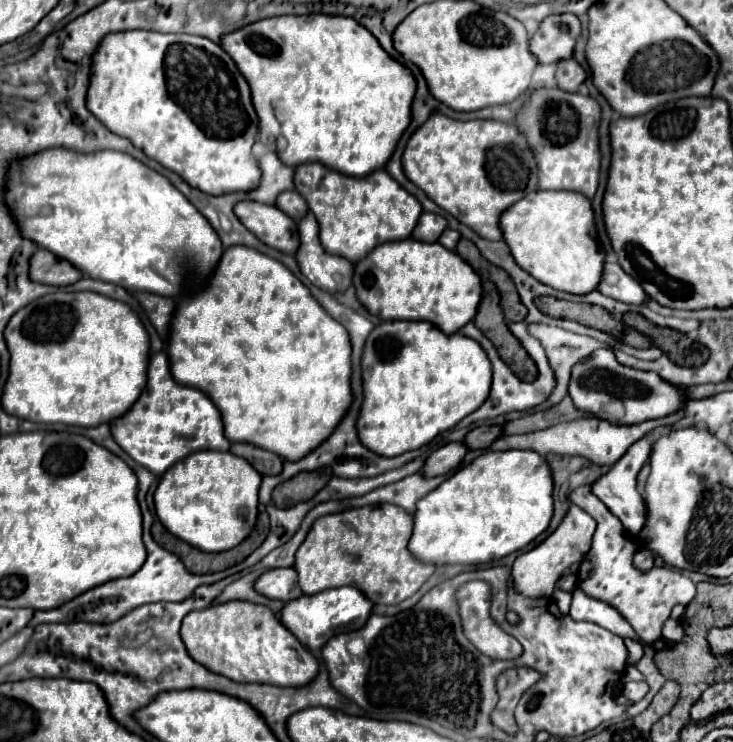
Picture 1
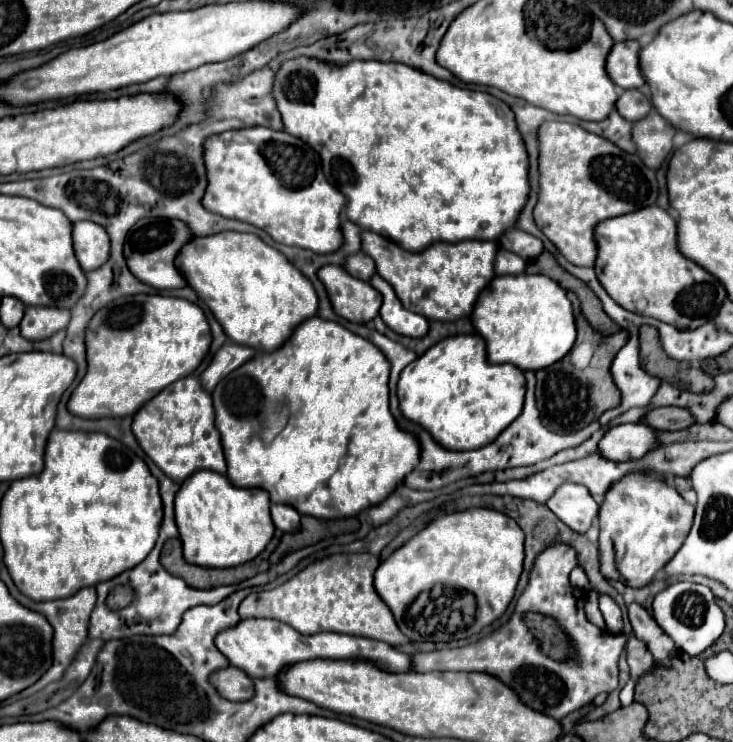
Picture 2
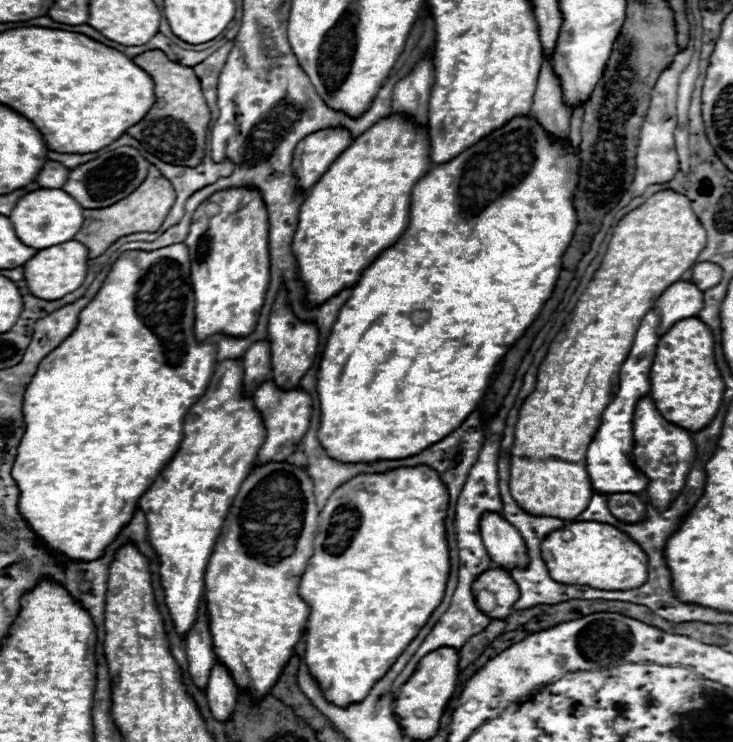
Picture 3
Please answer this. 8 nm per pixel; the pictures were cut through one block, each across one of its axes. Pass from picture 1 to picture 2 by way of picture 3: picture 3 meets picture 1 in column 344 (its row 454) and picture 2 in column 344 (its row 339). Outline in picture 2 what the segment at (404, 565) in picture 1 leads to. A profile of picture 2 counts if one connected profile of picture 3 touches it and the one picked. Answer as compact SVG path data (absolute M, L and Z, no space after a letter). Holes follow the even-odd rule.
M336 554L318 560L298 572L282 586L266 592L252 592L240 604L240 618L270 618L284 622L300 634L340 632L364 638L376 638L390 646L408 644L398 630L392 612L374 590L374 572L380 560L372 554Z

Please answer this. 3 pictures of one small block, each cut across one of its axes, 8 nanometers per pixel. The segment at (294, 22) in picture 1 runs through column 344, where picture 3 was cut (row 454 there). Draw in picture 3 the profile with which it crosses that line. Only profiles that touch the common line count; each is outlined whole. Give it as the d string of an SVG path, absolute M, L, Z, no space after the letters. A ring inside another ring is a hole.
M180 242L180 244L170 244L152 252L126 250L112 264L96 296L78 314L78 324L72 330L72 334L54 352L50 352L50 356L46 356L42 364L38 366L32 382L28 384L24 392L26 432L18 446L16 462L12 466L12 478L16 480L20 488L18 506L22 508L22 514L26 516L26 520L30 520L30 526L34 528L34 532L38 532L38 538L48 548L54 548L54 552L62 552L70 560L96 560L98 556L102 556L104 548L116 538L120 528L132 518L132 512L136 510L140 496L148 490L148 486L156 480L160 470L178 452L180 440L182 440L184 416L190 410L190 406L198 402L198 398L206 392L210 378L214 374L214 366L216 366L216 342L212 340L198 342L196 336L192 334L192 326L194 326L194 288L190 284L188 246Z

